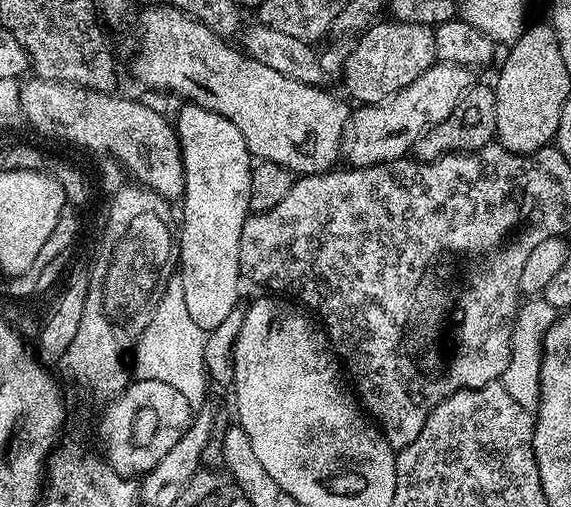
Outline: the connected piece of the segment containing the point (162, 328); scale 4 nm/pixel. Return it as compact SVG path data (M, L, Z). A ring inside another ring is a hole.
M174 276L163 292L163 300L159 300L159 308L155 308L155 316L151 324L143 332L143 336L135 347L137 363L132 363L131 374L136 381L159 380L162 384L171 384L183 400L191 408L206 405L205 389L211 386L205 371L205 339L207 331L199 328L191 315L187 313L187 300L183 297L183 284L180 277Z

